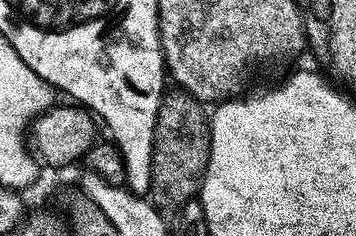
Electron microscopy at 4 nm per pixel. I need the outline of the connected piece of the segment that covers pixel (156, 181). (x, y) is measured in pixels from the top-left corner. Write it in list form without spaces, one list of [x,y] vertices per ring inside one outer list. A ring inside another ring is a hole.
[[[172,90],[164,94],[157,117],[151,162],[149,199],[163,213],[182,212],[202,192],[203,178],[207,175],[211,160],[211,119],[208,108],[192,95],[188,95],[186,90],[175,90],[179,91]]]

